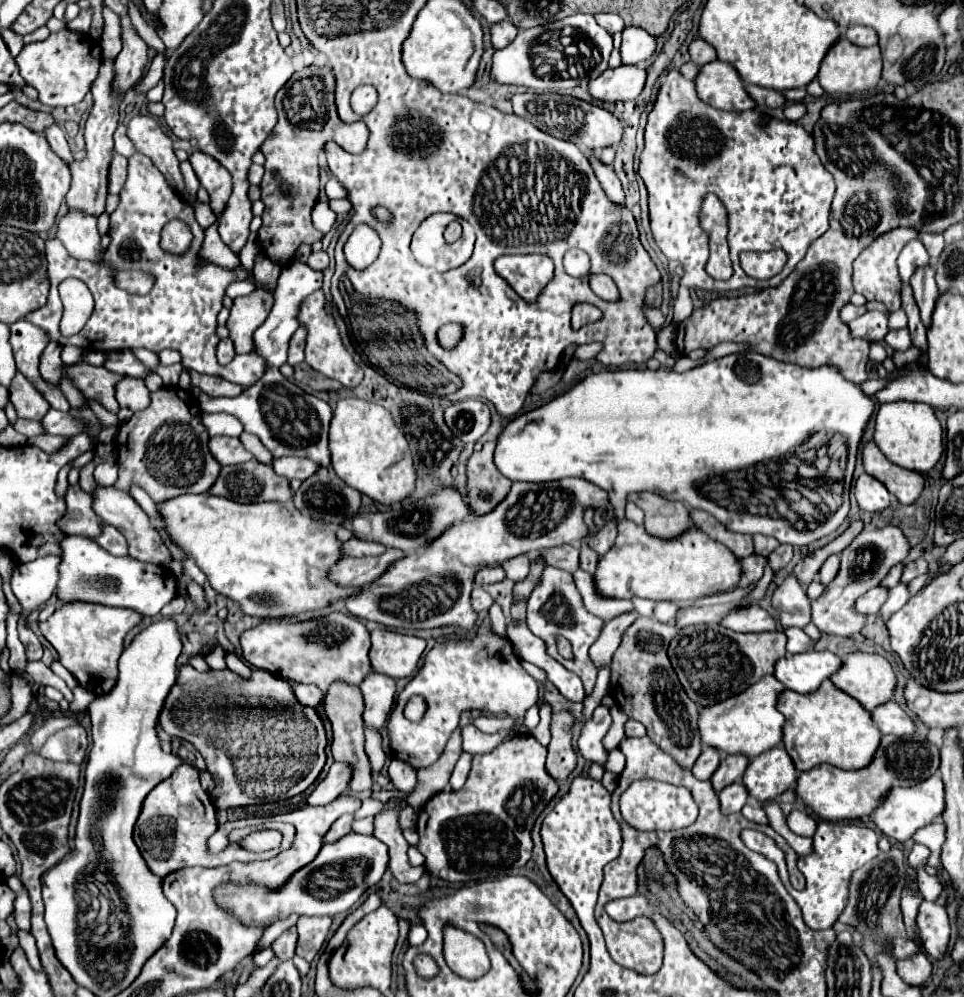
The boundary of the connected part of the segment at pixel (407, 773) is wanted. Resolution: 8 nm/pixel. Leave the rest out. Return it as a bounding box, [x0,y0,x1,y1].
[391,759,417,789]

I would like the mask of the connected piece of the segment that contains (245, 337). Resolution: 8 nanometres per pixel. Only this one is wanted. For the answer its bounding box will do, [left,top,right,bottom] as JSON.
[227,289,273,354]

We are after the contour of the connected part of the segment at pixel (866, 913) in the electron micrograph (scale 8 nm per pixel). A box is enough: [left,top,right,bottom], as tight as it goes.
[839,847,919,961]

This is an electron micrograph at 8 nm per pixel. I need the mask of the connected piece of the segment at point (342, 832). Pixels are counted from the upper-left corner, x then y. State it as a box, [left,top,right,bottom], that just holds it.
[325,815,353,843]

